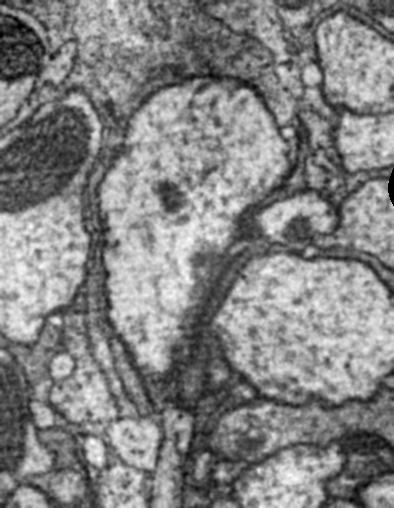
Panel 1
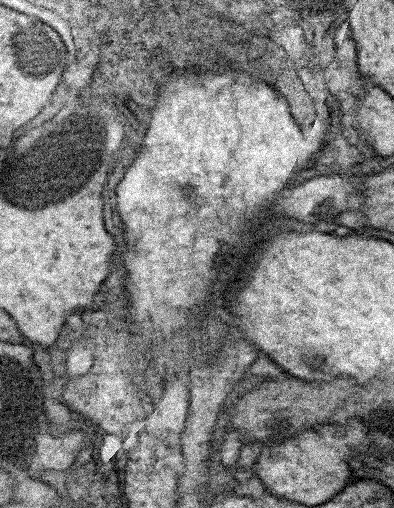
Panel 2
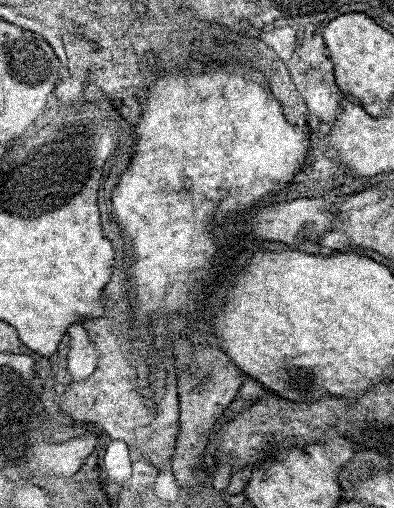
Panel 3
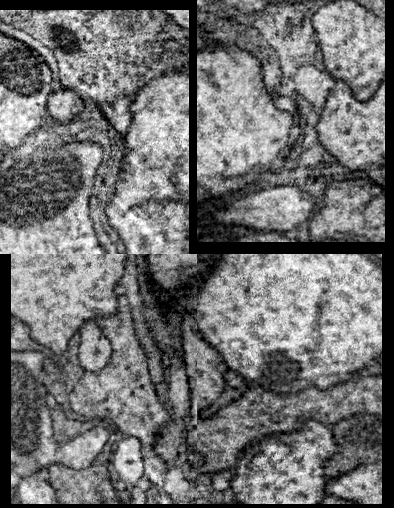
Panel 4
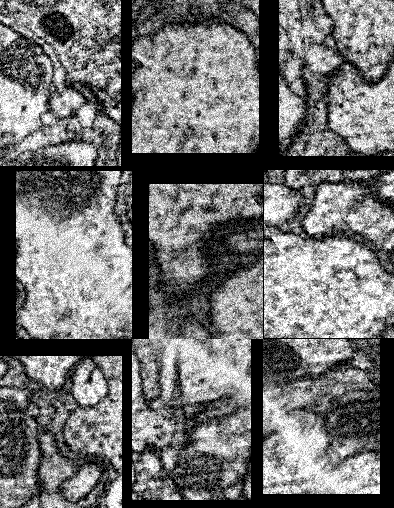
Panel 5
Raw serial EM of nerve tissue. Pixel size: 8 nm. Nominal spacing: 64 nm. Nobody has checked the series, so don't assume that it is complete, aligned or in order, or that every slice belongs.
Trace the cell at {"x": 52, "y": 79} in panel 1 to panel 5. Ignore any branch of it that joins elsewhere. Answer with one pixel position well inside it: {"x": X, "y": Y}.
{"x": 65, "y": 105}

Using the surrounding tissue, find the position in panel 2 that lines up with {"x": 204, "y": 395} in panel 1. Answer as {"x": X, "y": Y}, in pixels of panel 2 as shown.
{"x": 233, "y": 374}

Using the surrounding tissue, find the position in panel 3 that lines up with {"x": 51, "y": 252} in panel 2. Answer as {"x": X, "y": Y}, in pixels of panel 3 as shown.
{"x": 49, "y": 260}

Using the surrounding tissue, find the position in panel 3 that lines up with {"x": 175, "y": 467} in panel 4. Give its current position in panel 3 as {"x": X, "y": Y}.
{"x": 164, "y": 471}

